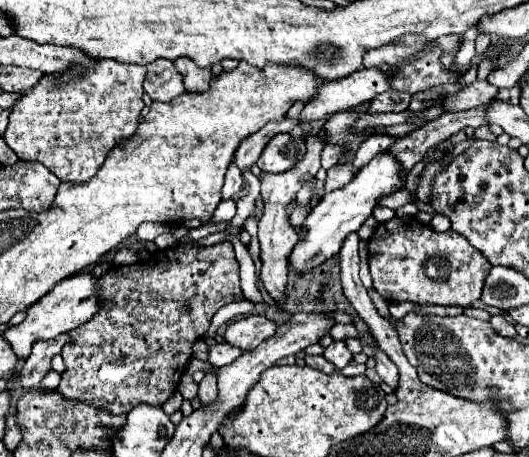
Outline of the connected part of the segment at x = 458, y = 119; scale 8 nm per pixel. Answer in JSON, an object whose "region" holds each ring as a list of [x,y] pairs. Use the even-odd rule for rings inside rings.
{"region":[[[479,105],[457,113],[443,113],[439,119],[427,121],[421,129],[415,129],[407,137],[399,139],[395,145],[391,145],[389,151],[399,159],[399,163],[403,163],[405,171],[411,171],[413,165],[423,159],[429,147],[435,147],[437,143],[449,139],[465,127],[481,125],[487,125],[487,105]]]}

